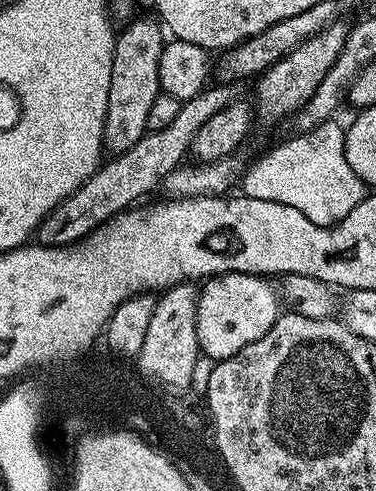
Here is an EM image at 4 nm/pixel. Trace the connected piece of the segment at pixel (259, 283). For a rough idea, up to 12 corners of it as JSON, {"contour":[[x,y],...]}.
{"contour":[[217,274],[199,287],[198,344],[223,360],[282,313],[258,274]]}

